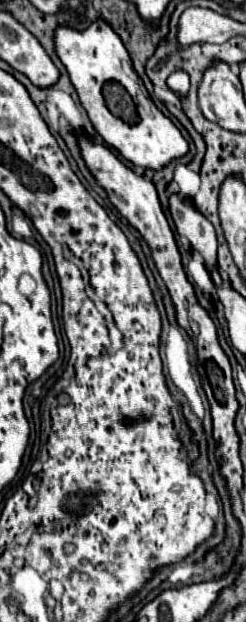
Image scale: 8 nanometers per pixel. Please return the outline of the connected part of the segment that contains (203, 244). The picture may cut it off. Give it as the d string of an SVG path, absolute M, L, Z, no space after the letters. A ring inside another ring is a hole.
M171 195L171 215L179 235L183 235L191 247L203 257L205 269L209 273L217 271L217 235L213 225L193 207L181 201L179 195Z

